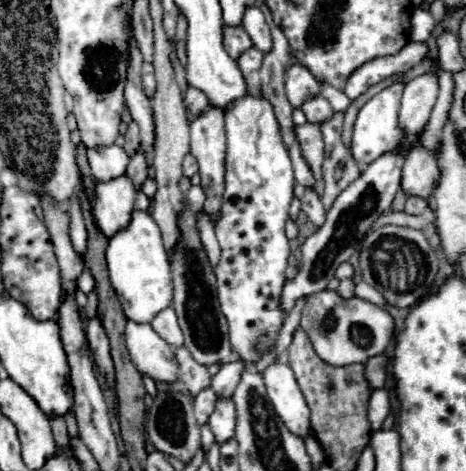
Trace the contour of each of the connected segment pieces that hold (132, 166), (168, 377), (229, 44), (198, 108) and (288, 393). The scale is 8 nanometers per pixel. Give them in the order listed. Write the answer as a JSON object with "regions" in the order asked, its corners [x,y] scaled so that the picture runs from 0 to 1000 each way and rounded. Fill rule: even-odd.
{"regions":[[[[296,314],[296,323],[279,335],[270,374],[283,382],[292,403],[300,403],[305,391],[313,386],[313,378],[318,378],[318,348],[313,348],[313,327],[309,327],[305,314]]],[[[270,688],[270,739],[283,773],[305,798],[343,815],[369,815],[382,803],[382,764],[369,739],[326,701],[322,688]]],[[[485,55],[481,59],[481,98],[485,98],[489,115],[506,127],[506,123],[515,123],[515,115],[524,106],[541,102],[541,85],[532,81],[532,72],[519,55],[502,55],[502,59]]],[[[403,187],[403,195],[399,195],[399,204],[395,204],[395,221],[399,221],[399,229],[408,234],[408,242],[421,251],[421,246],[429,246],[433,238],[442,238],[446,234],[446,208],[438,204],[438,195],[429,195],[429,191],[421,191],[421,187]]],[[[588,769],[567,786],[567,811],[579,841],[579,854],[588,858],[601,892],[627,913],[627,921],[644,930],[670,926],[665,904],[665,866],[639,824],[639,811],[627,794],[627,781],[605,769]]]]}

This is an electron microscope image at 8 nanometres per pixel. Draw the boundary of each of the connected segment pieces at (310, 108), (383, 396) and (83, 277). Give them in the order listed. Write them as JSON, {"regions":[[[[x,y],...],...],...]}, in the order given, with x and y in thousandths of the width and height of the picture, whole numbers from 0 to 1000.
{"regions":[[[[691,204],[670,208],[670,217],[652,217],[648,238],[657,242],[657,251],[661,251],[661,259],[665,259],[665,263],[691,263],[691,259],[708,255],[708,251],[712,251],[712,242],[717,242],[712,225],[708,225],[708,221],[704,221],[704,212],[700,212],[700,208],[691,208]]],[[[815,824],[815,828],[803,828],[798,832],[798,845],[794,845],[794,862],[790,862],[790,887],[798,896],[798,913],[815,913],[828,883],[837,879],[841,862],[837,862],[837,837],[833,828]]],[[[180,569],[180,577],[167,586],[163,603],[167,603],[167,611],[180,616],[185,624],[193,624],[193,620],[202,616],[202,590],[197,590],[197,582],[193,582],[185,569]]]]}

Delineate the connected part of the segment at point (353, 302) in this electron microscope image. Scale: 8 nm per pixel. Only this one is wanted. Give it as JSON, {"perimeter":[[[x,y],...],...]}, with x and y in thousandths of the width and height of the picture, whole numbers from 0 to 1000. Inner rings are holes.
{"perimeter":[[[691,616],[661,628],[644,692],[670,722],[678,752],[712,777],[785,769],[790,760],[820,752],[845,709],[845,679],[833,658],[764,628],[734,633],[717,616]]]}

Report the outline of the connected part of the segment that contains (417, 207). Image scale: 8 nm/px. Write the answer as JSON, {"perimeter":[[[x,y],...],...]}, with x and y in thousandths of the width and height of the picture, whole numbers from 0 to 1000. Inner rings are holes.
{"perimeter":[[[876,416],[867,450],[871,450],[871,454],[888,454],[888,459],[897,459],[897,454],[906,454],[914,442],[918,442],[918,433],[914,433],[906,420],[897,420],[897,416]]]}

